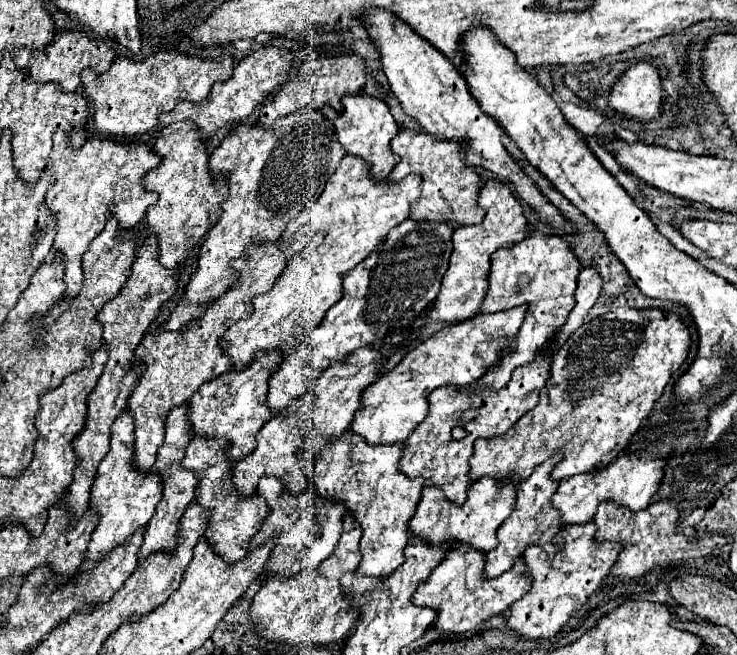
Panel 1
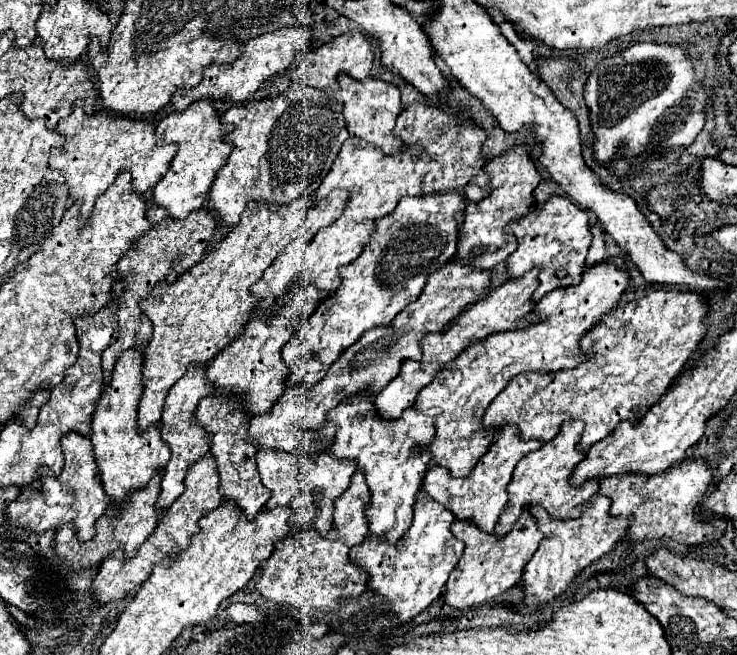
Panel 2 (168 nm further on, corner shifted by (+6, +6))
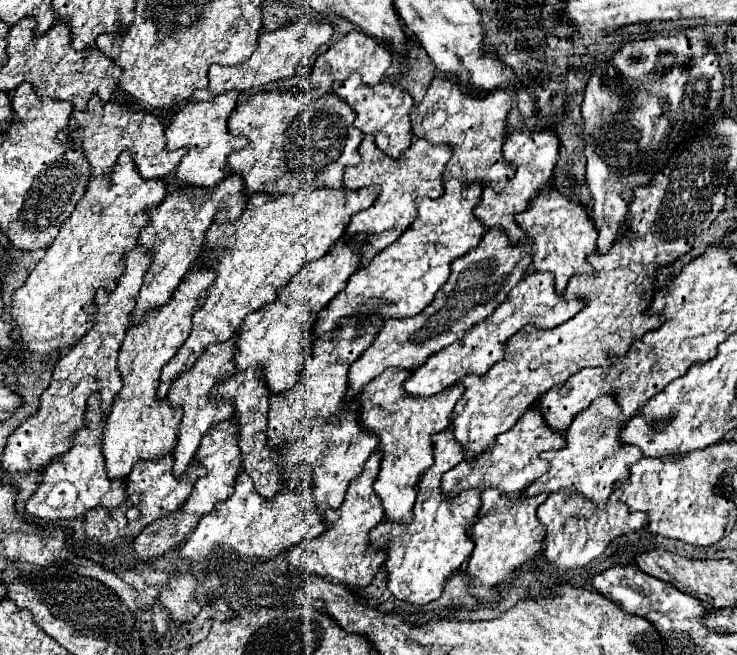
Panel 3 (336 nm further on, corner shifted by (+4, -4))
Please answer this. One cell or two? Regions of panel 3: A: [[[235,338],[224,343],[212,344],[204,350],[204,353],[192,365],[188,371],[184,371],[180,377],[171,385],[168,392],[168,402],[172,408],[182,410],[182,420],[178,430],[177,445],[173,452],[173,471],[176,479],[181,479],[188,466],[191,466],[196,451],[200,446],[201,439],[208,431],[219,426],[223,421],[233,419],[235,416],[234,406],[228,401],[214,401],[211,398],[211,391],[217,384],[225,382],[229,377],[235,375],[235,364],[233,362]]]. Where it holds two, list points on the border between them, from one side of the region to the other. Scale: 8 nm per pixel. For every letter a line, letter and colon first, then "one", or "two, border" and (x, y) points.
A: one

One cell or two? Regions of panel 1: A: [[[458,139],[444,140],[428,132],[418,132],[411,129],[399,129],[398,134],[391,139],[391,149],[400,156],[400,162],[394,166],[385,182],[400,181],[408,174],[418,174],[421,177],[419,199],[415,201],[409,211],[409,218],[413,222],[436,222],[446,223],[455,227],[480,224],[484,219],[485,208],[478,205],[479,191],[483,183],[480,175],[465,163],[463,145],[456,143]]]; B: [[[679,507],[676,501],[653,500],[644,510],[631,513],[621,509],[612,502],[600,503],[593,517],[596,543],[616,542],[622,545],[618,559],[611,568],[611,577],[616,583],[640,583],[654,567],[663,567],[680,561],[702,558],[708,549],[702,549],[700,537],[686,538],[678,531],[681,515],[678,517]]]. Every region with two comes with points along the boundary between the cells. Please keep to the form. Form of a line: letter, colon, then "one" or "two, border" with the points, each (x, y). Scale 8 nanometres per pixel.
A: one
B: one

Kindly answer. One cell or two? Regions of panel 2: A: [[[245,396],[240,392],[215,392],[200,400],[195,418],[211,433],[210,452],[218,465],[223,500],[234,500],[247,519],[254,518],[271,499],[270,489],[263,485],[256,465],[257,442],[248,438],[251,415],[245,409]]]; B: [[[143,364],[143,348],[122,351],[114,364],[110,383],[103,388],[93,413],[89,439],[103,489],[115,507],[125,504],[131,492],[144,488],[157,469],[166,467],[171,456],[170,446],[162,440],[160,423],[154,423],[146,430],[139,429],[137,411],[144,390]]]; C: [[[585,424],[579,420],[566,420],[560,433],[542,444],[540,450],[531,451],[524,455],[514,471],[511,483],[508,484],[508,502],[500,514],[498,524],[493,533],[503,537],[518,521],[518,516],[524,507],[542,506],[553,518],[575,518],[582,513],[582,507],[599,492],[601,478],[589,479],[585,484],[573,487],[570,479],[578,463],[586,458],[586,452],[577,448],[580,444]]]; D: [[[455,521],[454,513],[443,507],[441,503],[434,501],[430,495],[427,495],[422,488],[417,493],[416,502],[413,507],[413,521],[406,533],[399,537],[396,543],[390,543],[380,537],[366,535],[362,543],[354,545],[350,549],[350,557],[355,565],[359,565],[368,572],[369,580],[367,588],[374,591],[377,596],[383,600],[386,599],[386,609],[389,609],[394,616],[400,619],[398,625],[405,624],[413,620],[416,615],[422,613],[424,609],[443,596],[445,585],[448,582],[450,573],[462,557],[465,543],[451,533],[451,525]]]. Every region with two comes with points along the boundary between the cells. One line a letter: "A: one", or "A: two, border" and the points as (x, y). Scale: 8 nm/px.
A: one
B: one
C: one
D: one

